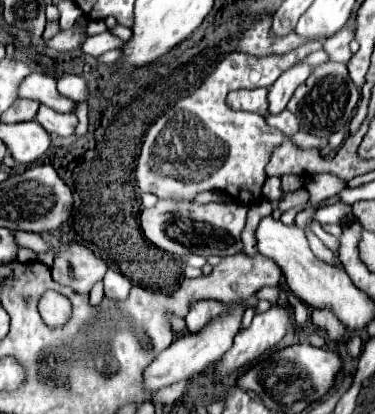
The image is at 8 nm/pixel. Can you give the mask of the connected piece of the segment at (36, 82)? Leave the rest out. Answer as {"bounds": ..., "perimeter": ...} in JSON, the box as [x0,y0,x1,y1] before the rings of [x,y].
{"bounds":[18,71,74,113],"perimeter":[[[32,71],[26,81],[22,81],[22,89],[18,89],[18,97],[22,99],[36,99],[58,113],[68,113],[74,109],[74,101],[62,97],[56,91],[56,79],[44,71]]]}

